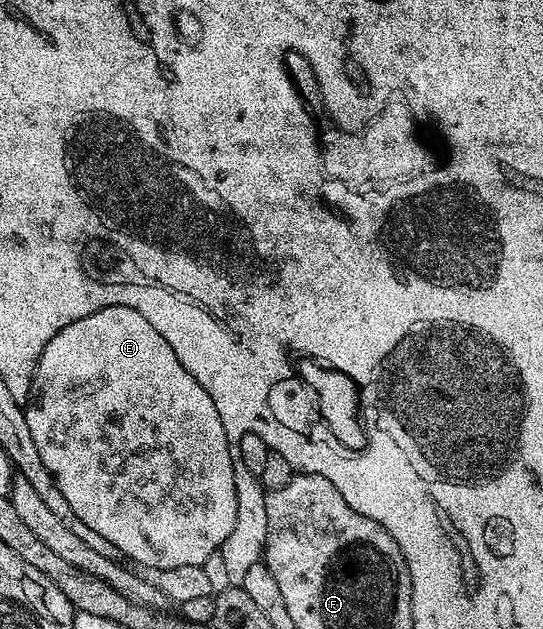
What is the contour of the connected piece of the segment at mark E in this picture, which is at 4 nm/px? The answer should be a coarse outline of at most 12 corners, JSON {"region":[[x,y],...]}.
{"region":[[134,308],[42,348],[24,415],[152,572],[238,516],[210,392]]}

